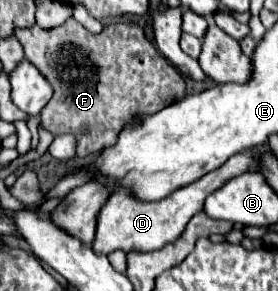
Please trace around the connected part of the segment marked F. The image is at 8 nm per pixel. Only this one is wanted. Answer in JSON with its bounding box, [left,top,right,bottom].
[17,17,185,157]

